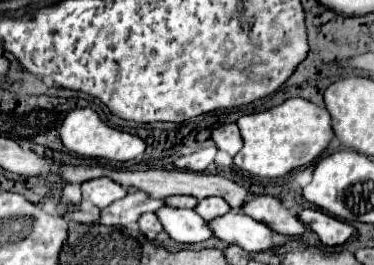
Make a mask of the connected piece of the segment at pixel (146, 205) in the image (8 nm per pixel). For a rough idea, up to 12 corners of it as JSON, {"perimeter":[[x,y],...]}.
{"perimeter":[[145,192],[125,198],[101,210],[99,222],[123,226],[130,236],[139,234],[141,212],[153,212],[163,200]]}

